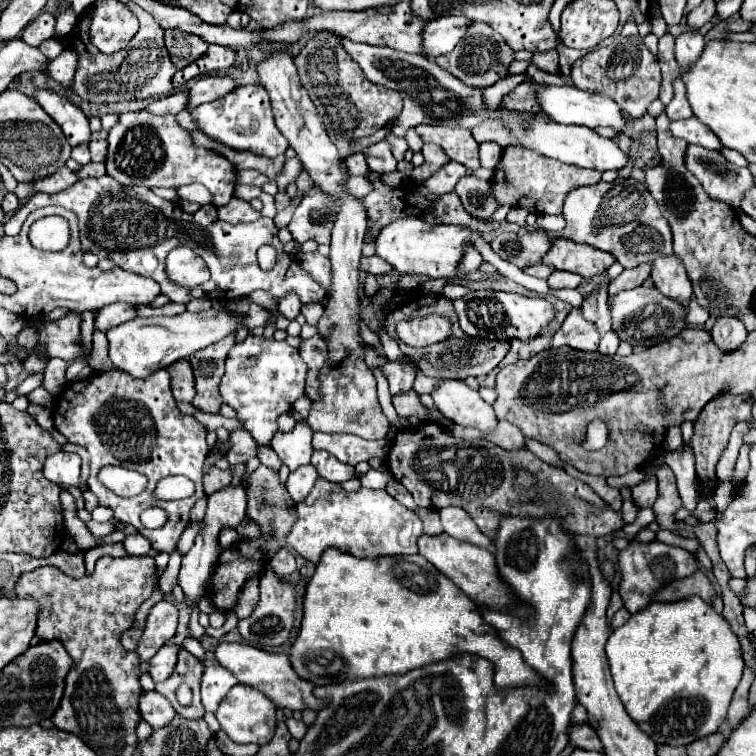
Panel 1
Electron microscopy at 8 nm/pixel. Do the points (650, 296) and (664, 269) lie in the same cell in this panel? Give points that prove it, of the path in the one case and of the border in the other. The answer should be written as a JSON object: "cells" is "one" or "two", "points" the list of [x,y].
{"cells":"two","points":[[651,284],[656,286],[656,289],[659,289],[662,295],[673,299],[673,302],[685,305],[685,308],[688,309]]}

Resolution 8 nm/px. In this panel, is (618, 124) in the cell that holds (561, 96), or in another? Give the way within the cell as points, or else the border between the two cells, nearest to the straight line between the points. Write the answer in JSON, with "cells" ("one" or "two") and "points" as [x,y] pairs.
{"cells":"one","points":[[602,109]]}

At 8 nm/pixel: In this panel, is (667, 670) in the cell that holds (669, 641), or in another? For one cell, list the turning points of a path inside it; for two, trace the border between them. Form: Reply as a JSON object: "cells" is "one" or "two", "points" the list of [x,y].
{"cells":"one","points":[[676,654]]}

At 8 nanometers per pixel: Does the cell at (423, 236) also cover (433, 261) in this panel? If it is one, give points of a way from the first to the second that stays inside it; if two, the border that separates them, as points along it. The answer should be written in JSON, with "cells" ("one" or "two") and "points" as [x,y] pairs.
{"cells":"one","points":[[432,248]]}

